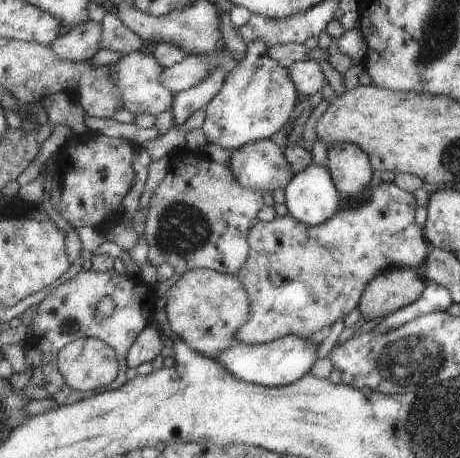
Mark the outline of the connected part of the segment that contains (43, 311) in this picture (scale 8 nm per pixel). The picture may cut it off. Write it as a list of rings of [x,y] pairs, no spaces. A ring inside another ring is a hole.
[[[92,268],[89,271],[81,271],[73,278],[60,284],[47,294],[47,297],[40,304],[37,304],[36,316],[31,319],[28,326],[31,326],[33,335],[39,340],[37,347],[42,349],[44,353],[41,367],[45,388],[60,406],[91,398],[93,395],[104,391],[117,390],[128,381],[127,353],[139,334],[153,321],[156,298],[156,289],[136,276],[122,275],[115,272],[114,269],[100,273]],[[106,296],[112,296],[115,299],[116,309],[113,316],[100,319],[96,310],[101,300]],[[83,337],[99,337],[115,348],[118,354],[120,371],[111,384],[80,392],[69,388],[65,384],[63,374],[59,372],[59,366],[57,366],[57,354],[59,354],[61,348],[66,347],[71,341]]]

